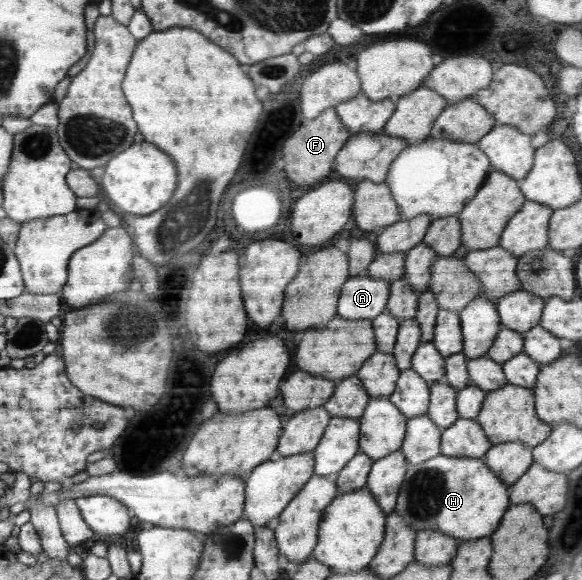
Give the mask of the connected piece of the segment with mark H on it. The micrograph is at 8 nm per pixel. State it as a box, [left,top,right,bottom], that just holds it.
[394,454,511,543]

